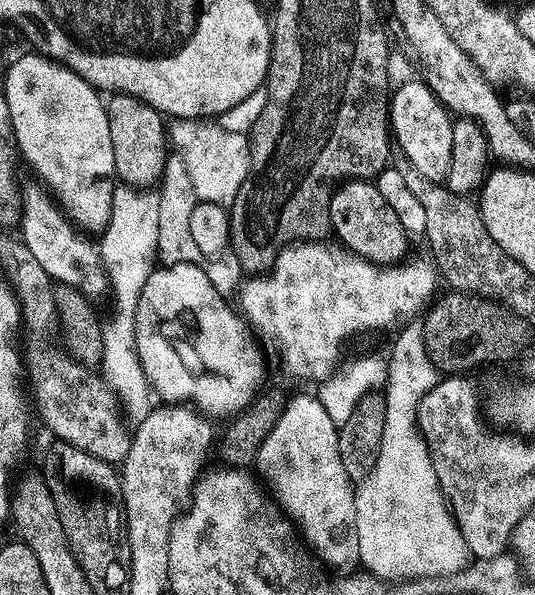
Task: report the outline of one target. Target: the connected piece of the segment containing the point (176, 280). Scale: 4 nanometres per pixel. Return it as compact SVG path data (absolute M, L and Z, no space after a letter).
M167 265L152 270L144 291L140 291L140 303L136 303L136 352L151 390L157 396L159 393L163 402L189 403L210 419L230 419L241 413L258 396L266 377L266 361L250 334L251 326L226 301L229 300L221 290L212 287L202 266Z

